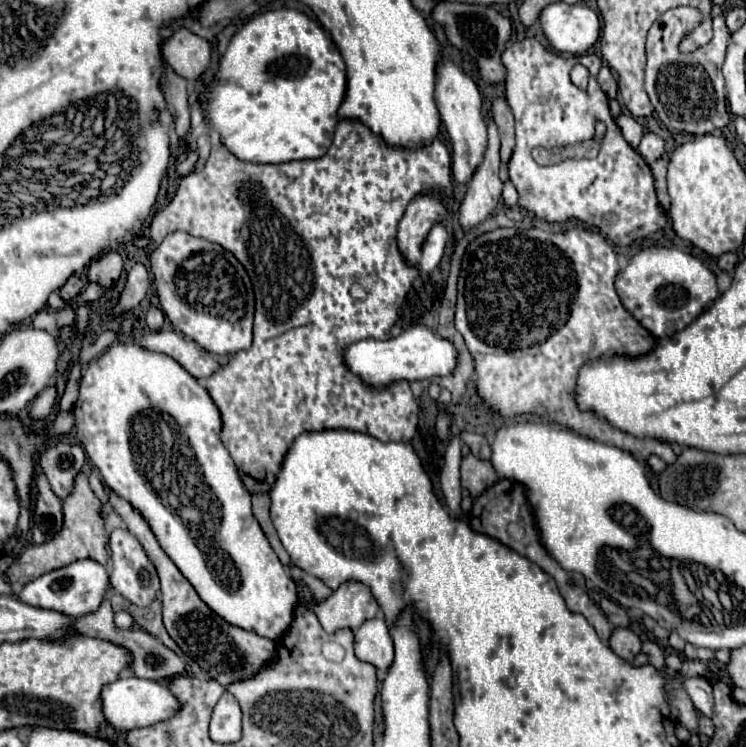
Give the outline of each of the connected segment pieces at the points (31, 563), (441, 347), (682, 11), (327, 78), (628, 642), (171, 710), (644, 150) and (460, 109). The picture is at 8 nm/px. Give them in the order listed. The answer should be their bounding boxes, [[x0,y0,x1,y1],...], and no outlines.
[[5,473,109,585],[343,325,457,391],[645,7,729,135],[197,9,347,163],[609,629,641,661],[103,677,181,731],[637,133,665,163],[435,59,487,183]]

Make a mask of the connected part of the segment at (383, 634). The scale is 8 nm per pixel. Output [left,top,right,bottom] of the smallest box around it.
[355,619,393,671]

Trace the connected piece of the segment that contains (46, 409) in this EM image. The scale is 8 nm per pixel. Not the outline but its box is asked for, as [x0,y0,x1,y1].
[29,387,59,423]

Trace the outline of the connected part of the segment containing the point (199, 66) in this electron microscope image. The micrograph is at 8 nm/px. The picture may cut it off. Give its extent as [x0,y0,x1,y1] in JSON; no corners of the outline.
[161,29,211,79]

